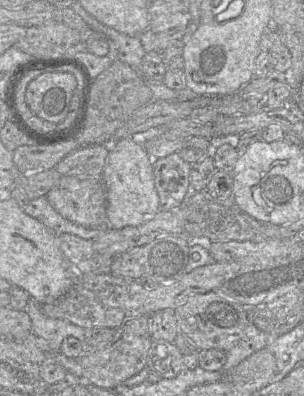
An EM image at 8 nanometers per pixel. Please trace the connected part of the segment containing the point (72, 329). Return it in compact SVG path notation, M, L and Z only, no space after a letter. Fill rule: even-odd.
M29 299L25 310L30 316L33 333L43 338L51 350L61 351L63 340L69 336L86 341L86 329L63 319L48 317L34 299Z

